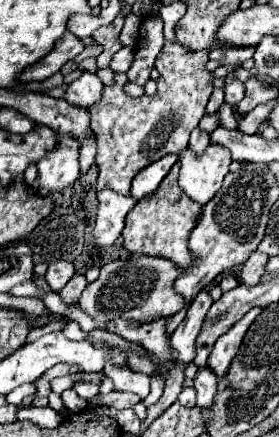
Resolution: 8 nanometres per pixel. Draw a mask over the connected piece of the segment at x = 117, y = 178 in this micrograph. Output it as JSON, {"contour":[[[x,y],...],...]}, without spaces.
{"contour":[[[166,41],[155,59],[155,69],[159,71],[155,95],[129,97],[123,91],[127,83],[125,73],[115,73],[113,85],[103,87],[101,101],[91,107],[91,127],[99,145],[95,157],[99,167],[99,191],[111,185],[117,193],[129,193],[131,179],[145,165],[187,147],[189,135],[205,115],[205,105],[213,91],[213,75],[205,69],[207,61],[209,57],[201,55],[201,51],[187,51]]]}

